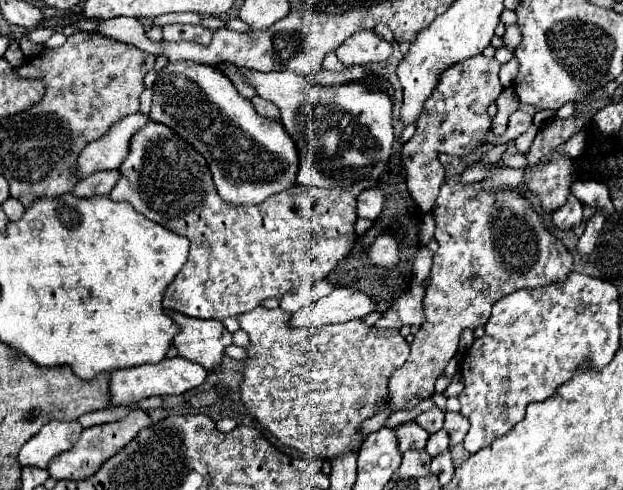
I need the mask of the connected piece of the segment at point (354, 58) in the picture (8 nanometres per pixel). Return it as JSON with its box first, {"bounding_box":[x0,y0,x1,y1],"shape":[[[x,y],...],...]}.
{"bounding_box":[335,31,393,67],"shape":[[[357,31],[349,39],[345,39],[341,47],[335,49],[339,61],[345,67],[371,65],[371,63],[387,61],[391,51],[393,51],[391,43],[383,41],[373,31]]]}

